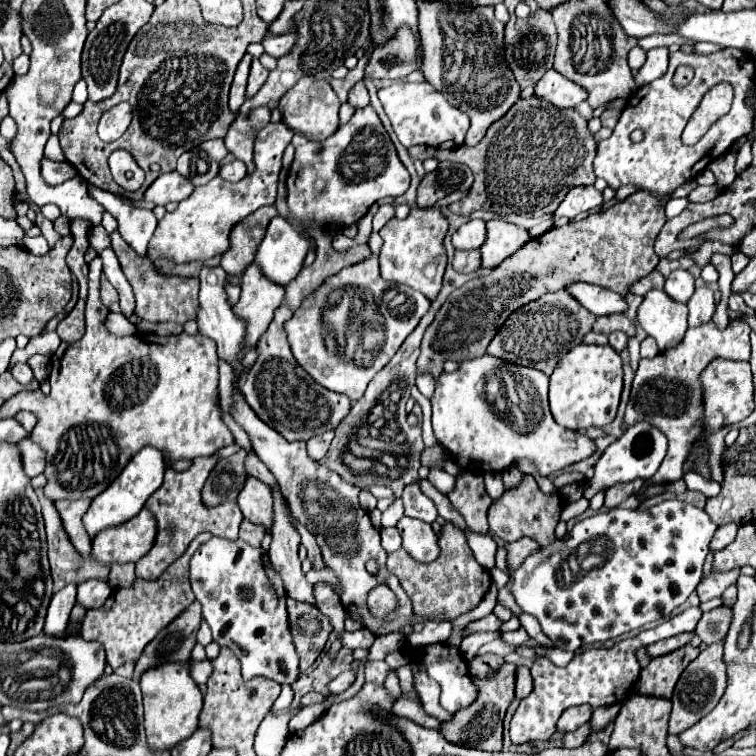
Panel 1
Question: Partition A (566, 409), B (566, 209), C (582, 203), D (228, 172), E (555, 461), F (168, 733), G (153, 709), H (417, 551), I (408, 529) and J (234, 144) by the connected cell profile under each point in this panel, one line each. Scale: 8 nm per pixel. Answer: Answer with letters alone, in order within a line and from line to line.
A
B C
D
E
F G
H I
J

